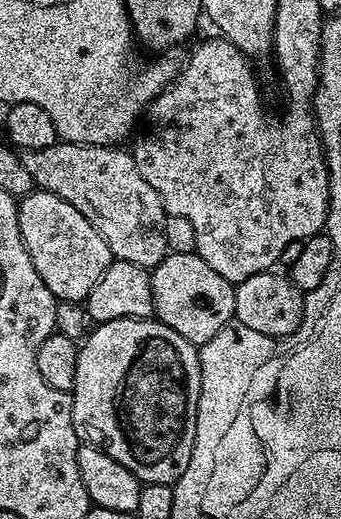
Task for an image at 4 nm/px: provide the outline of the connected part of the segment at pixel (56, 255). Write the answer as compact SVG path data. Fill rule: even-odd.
M33 191L26 197L19 198L18 227L22 231L22 243L26 243L26 251L30 251L30 263L34 263L34 271L42 275L42 283L50 287L50 291L60 301L83 302L94 291L94 283L102 279L102 275L112 266L114 260L110 247L106 247L106 239L98 235L98 231L70 203L66 203L58 195L43 191Z

